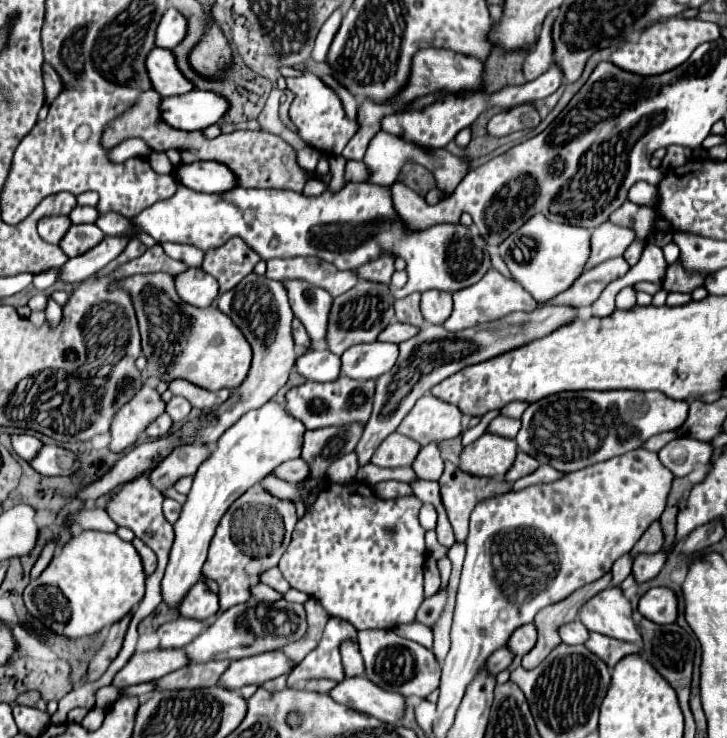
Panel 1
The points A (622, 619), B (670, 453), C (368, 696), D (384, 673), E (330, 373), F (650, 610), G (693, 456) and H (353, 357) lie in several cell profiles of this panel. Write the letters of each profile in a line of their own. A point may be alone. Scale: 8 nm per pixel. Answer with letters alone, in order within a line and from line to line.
A
B G
C
D
E
F
H

